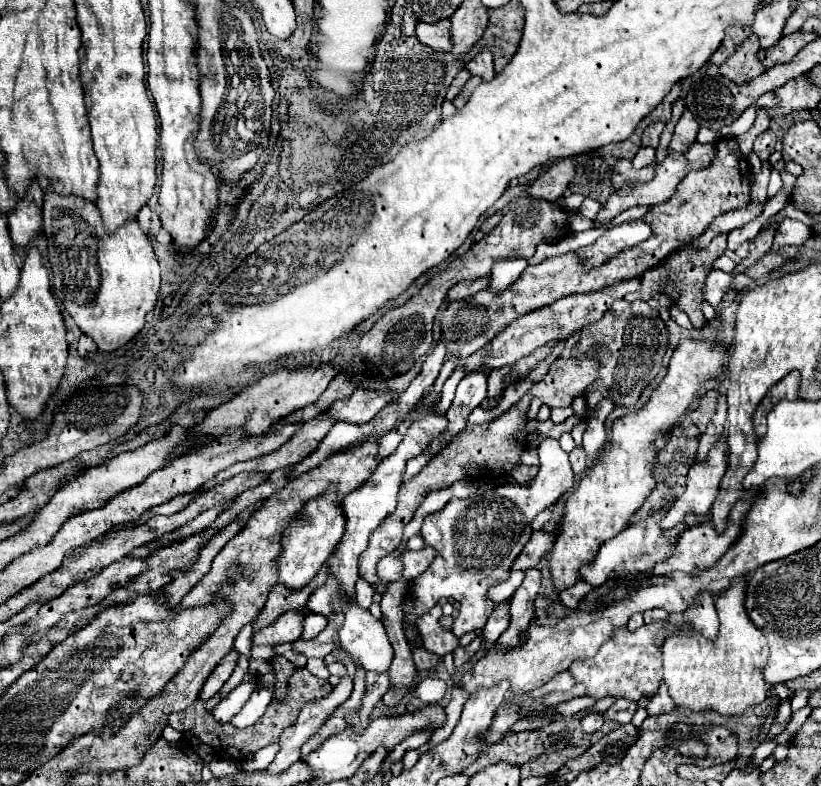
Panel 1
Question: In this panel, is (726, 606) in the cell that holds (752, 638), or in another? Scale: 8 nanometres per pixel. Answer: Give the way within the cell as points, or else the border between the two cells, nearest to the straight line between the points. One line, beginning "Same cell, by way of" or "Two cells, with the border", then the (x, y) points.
Same cell, by way of (738, 623)

